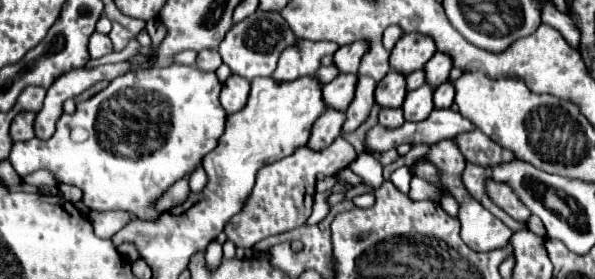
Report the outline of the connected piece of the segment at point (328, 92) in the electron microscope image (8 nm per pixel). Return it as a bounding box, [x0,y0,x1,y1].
[323,74,357,112]

